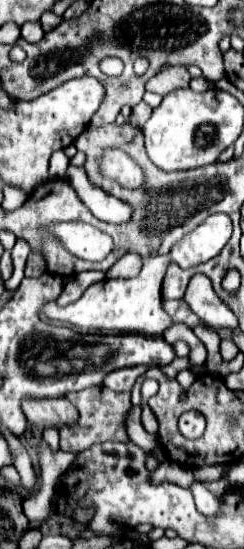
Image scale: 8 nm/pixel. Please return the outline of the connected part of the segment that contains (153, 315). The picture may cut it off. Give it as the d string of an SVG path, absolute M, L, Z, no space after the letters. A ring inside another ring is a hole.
M147 256L143 258L143 268L133 278L105 278L91 284L85 294L69 304L59 306L57 302L47 302L41 312L57 322L69 324L77 330L119 330L119 332L139 332L161 336L171 324L171 318L161 308L161 282L169 266L169 256Z

